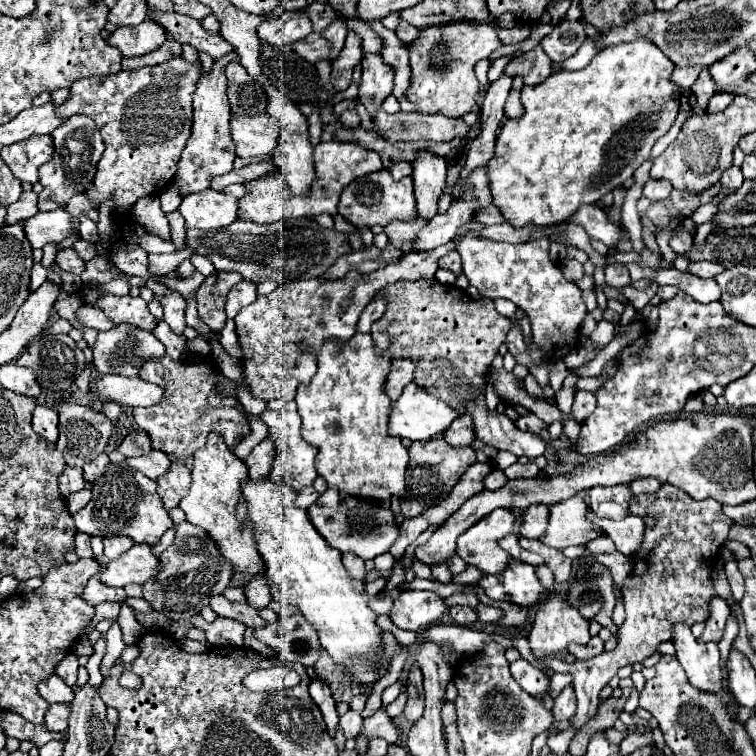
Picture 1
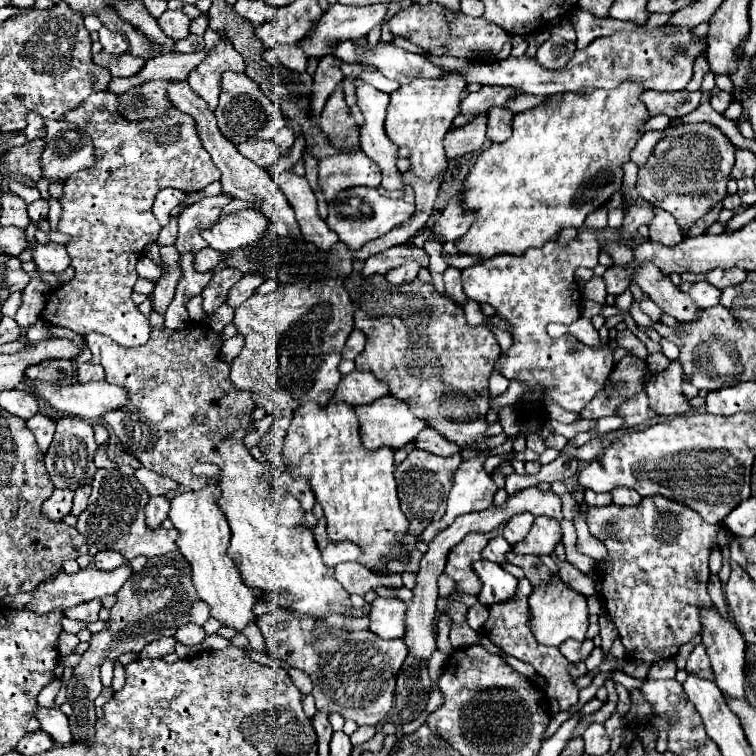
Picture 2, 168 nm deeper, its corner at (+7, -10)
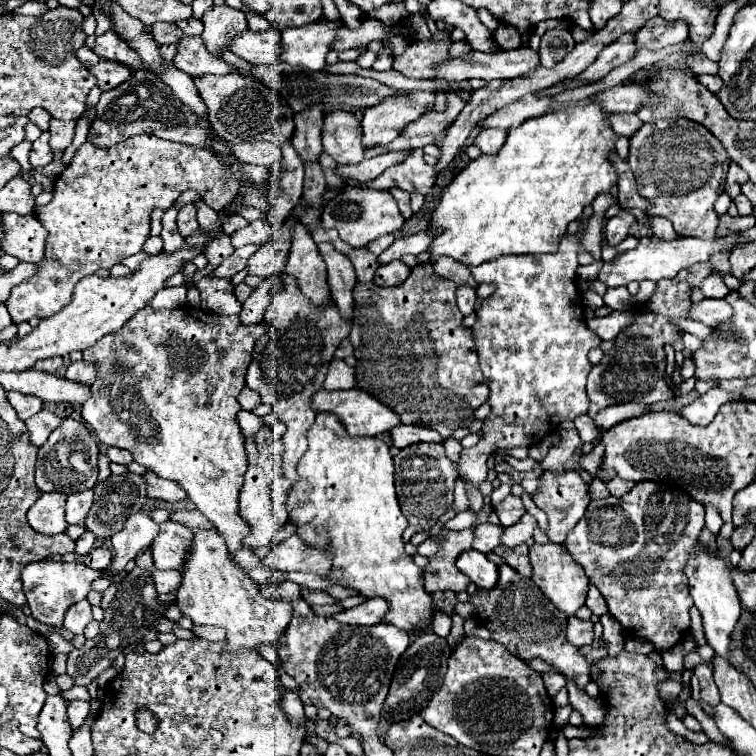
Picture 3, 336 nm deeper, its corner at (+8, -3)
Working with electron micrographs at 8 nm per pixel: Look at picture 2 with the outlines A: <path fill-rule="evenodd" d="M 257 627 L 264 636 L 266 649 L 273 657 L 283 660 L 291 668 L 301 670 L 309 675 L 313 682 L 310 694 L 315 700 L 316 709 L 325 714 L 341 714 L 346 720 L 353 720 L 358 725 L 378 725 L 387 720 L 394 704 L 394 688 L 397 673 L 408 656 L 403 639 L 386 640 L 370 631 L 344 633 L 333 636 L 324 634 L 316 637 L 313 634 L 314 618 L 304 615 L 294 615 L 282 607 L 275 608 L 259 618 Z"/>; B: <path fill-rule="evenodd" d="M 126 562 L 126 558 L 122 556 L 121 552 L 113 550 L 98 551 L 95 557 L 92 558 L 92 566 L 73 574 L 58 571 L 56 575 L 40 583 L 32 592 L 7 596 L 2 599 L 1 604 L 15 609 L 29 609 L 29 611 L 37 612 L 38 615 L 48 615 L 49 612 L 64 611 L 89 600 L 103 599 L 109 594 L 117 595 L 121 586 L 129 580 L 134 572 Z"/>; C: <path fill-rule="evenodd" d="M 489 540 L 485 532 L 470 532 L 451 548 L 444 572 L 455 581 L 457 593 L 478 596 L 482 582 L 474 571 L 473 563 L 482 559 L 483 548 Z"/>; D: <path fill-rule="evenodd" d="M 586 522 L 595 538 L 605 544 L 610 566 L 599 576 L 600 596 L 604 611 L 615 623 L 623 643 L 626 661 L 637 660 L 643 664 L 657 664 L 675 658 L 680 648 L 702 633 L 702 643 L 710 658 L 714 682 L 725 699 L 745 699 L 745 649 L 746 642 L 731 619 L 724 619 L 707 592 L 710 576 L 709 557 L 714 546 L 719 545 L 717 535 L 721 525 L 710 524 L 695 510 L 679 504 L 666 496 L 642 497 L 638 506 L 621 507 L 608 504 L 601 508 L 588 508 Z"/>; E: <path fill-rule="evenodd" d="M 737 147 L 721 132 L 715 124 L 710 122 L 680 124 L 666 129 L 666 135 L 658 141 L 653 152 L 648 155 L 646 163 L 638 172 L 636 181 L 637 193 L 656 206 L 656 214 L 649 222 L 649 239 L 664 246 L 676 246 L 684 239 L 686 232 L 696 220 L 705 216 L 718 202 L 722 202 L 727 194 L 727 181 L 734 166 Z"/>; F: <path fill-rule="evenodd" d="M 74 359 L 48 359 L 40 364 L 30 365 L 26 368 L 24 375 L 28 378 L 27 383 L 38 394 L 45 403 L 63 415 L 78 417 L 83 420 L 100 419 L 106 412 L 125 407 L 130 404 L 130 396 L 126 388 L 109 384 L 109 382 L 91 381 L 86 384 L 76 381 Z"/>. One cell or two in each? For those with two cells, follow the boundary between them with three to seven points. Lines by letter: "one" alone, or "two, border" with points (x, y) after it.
A: one
B: two, border (125, 563), (109, 570), (92, 566)
C: one
D: two, border (713, 609), (704, 610), (700, 615), (702, 632)
E: two, border (656, 208), (667, 210), (683, 233)
F: two, border (28, 379), (46, 381), (58, 385), (68, 385), (76, 382)

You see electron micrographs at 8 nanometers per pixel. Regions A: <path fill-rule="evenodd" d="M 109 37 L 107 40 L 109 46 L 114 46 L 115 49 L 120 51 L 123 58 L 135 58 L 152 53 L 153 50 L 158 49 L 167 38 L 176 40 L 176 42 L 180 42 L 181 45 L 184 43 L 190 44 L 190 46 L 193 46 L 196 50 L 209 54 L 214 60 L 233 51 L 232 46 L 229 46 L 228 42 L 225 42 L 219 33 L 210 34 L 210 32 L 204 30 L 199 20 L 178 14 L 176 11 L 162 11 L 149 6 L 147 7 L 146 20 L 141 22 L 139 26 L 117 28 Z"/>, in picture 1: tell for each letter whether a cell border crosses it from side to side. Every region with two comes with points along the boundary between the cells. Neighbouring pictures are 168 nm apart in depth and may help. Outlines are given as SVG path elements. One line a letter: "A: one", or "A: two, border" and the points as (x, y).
A: two, border (147, 17), (154, 21), (167, 37)

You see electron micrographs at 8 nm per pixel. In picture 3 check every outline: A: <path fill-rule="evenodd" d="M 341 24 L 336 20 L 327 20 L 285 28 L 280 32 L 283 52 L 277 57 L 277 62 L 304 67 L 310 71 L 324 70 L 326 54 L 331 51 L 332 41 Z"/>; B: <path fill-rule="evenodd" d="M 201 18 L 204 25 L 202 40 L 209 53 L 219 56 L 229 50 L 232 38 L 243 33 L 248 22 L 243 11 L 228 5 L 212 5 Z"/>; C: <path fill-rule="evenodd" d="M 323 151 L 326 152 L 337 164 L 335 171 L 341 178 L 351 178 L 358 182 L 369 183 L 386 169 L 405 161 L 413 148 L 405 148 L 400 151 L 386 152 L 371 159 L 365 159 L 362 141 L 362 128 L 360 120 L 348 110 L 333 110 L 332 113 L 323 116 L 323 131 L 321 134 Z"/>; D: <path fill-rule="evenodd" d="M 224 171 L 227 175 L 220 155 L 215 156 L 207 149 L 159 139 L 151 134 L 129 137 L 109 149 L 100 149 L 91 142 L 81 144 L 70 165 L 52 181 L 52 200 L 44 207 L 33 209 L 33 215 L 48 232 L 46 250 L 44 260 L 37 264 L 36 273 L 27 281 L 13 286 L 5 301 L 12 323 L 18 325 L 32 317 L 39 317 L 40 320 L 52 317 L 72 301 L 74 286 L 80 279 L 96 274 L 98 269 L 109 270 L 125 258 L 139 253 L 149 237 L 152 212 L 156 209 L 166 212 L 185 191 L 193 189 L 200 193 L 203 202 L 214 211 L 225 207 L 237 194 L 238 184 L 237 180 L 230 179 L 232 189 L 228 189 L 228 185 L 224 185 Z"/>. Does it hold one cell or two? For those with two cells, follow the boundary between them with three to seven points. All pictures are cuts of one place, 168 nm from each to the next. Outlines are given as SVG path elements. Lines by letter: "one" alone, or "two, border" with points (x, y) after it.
A: one
B: one
C: two, border (364, 157), (357, 163), (337, 165)
D: one

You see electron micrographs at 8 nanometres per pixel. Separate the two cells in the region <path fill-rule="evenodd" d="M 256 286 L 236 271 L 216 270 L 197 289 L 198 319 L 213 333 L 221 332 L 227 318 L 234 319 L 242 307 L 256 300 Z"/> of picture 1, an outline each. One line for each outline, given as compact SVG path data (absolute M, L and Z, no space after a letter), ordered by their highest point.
M218 271L210 274L197 289L198 319L213 333L219 333L227 321L225 305L230 289L243 276L236 271Z
M243 279L230 289L225 305L227 318L234 319L242 307L256 300L259 296L258 293L256 293L256 286L257 284L255 282Z

